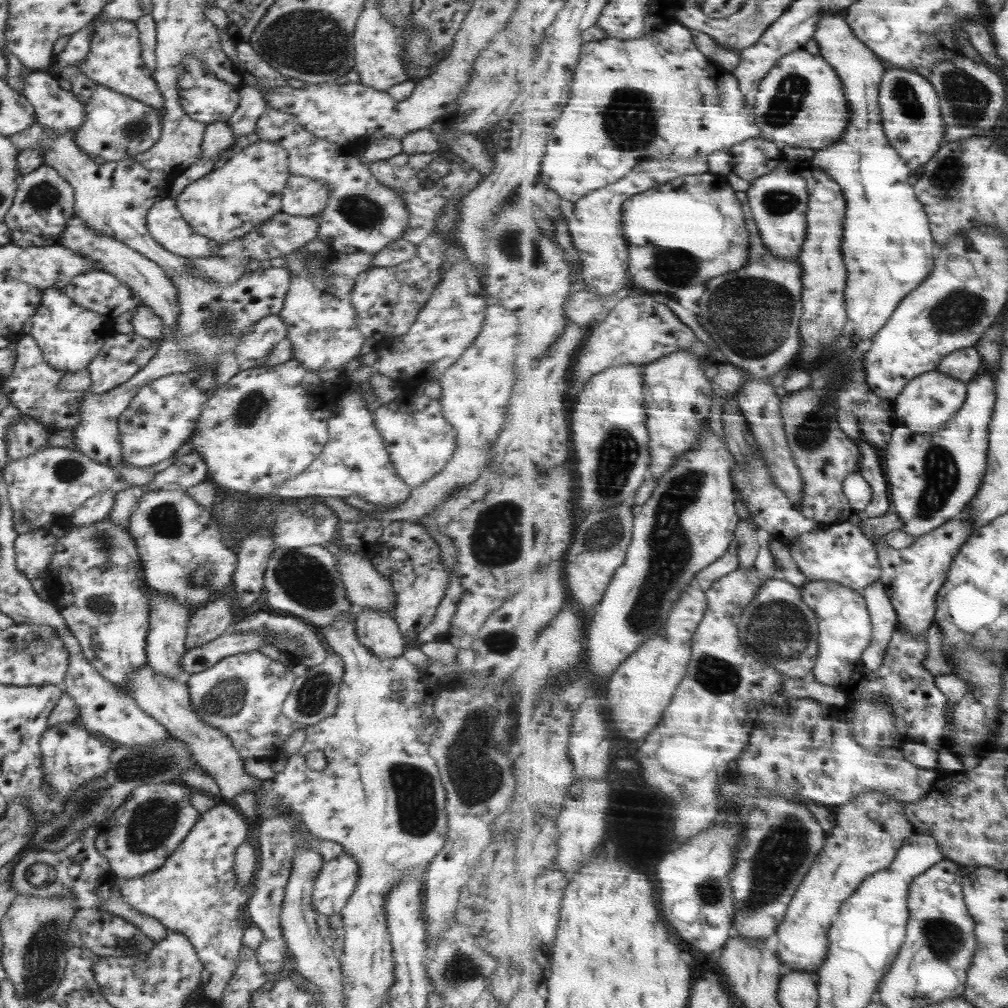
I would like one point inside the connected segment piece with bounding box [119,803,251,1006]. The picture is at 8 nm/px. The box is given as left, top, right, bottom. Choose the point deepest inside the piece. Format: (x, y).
(195, 892)

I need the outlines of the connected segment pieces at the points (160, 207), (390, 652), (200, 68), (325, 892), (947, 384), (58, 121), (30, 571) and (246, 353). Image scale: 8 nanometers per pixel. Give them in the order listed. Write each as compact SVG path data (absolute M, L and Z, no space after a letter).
M169 196L152 205L146 216L146 227L152 239L160 247L178 256L211 257L215 255L222 243L206 239L192 231L192 227L182 219L176 199Z
M362 608L355 618L355 633L360 644L363 644L374 656L393 658L403 656L406 646L397 622L387 612L378 612L375 608Z
M185 56L183 60L183 71L177 80L179 86L179 104L184 112L191 116L192 120L200 121L205 125L227 120L233 115L240 100L238 89L224 80L216 78L215 74L195 56Z
M344 850L337 859L325 861L313 884L315 911L329 917L338 914L355 891L358 879L359 864L349 852Z
M935 369L912 380L896 400L900 424L910 427L916 433L936 433L956 418L960 408L969 397L970 384L954 378L951 374Z
M26 71L23 95L35 110L37 121L53 133L72 133L84 122L84 105L58 84L52 72Z
M34 529L33 531L20 534L15 540L15 561L17 569L29 580L43 580L47 582L47 569L51 561L53 548L56 546L57 538L45 529Z
M278 315L257 320L251 331L244 334L240 344L236 346L235 356L240 361L264 358L268 351L272 351L288 335L286 325Z

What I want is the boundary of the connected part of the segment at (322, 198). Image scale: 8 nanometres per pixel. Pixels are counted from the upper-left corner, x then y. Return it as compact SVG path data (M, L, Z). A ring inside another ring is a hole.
M290 175L283 190L281 212L306 217L320 216L328 205L329 190L309 176Z

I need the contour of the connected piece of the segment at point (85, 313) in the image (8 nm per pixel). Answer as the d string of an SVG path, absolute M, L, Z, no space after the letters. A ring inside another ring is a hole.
M47 288L42 290L40 304L32 315L29 336L37 343L44 360L65 375L68 372L86 370L102 350L104 342L110 336L116 336L116 331L110 317L82 308L61 289Z

